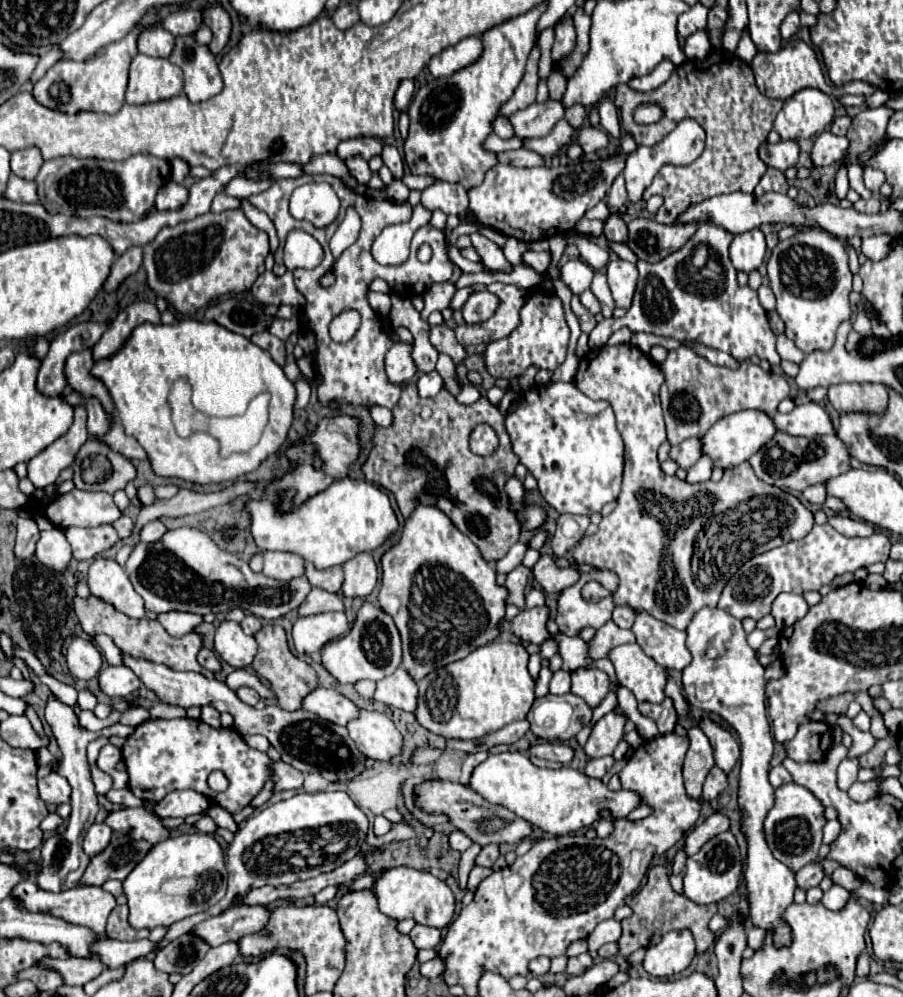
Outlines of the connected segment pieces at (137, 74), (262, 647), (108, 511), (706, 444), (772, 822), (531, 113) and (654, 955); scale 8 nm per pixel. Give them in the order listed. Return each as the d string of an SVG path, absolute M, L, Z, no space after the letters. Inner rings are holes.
M138 53L130 65L126 103L144 105L182 93L182 71L168 59Z
M266 623L262 625L262 629L254 635L254 639L258 641L258 655L252 663L252 669L256 671L256 675L260 679L266 679L278 699L278 705L286 711L296 711L300 709L300 699L312 691L312 687L316 687L316 671L302 659L298 659L296 655L292 655L290 647L288 647L288 639L286 639L286 631L282 629L282 625L274 625L274 623Z
M72 489L70 493L58 495L46 507L34 505L34 511L40 511L48 517L54 527L98 527L104 523L114 523L122 511L112 501L110 493L104 491L83 491Z
M760 409L738 411L732 415L726 415L724 419L720 419L716 425L708 429L708 433L702 437L702 453L706 453L714 461L714 467L730 469L740 465L742 461L748 461L760 447L764 447L776 435L776 431L778 429L768 413Z
M788 783L776 789L774 807L768 811L764 819L764 835L772 855L782 861L792 871L802 869L818 857L818 849L822 845L822 827L824 827L824 807L822 803L802 785Z
M558 101L532 103L510 117L516 137L548 137L554 125L564 117L564 107Z
M670 931L658 945L646 951L642 965L652 977L678 975L690 965L694 947L696 944L690 931Z

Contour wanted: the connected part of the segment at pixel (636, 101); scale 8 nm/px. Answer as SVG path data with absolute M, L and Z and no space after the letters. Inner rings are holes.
M714 51L700 63L686 61L674 69L672 77L664 85L648 93L632 91L624 83L616 85L614 105L620 109L622 127L638 145L658 145L686 117L698 121L698 125L706 131L706 151L702 151L694 163L684 167L664 165L646 189L644 199L650 199L652 195L664 197L664 205L656 213L658 223L674 225L690 205L722 193L752 193L766 171L766 165L758 157L758 147L766 141L774 117L782 109L782 101L762 95L756 87L752 69L738 57L724 55L726 53ZM640 105L658 105L662 109L662 119L650 125L634 123L634 109Z

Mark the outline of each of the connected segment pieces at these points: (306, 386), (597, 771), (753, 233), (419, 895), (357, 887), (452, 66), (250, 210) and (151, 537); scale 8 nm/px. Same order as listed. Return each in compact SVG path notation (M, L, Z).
M301 376L295 383L296 391L298 391L298 399L296 399L296 409L304 409L309 403L311 395L311 384L309 381Z
M614 757L592 759L592 761L588 761L588 765L586 765L584 773L586 773L588 777L592 777L592 779L602 779L602 777L604 777L604 773L612 767L612 763L614 763Z
M750 229L746 233L734 235L730 243L730 259L736 269L750 273L764 263L764 255L766 255L766 241L760 229Z
M390 867L374 881L374 895L378 899L378 909L396 919L414 919L420 925L444 929L454 915L454 895L450 887L428 871L418 871L412 867Z
M378 871L378 873L372 873L372 875L356 877L356 879L352 881L352 885L350 885L350 891L364 891L364 889L370 889L370 887L372 887L372 879L376 879L376 875L380 875L380 871Z
M466 37L458 41L456 45L444 49L442 53L434 55L428 63L428 71L434 79L446 77L456 73L458 69L474 63L482 53L482 43L478 37Z
M244 199L242 203L244 203L242 211L244 211L246 219L248 219L254 227L258 227L258 229L262 229L262 231L266 231L266 233L268 233L268 237L270 237L270 253L274 253L274 251L278 249L278 237L276 237L274 223L268 219L268 215L264 215L264 213L256 211L256 207L252 207L246 199Z
M152 521L148 525L144 525L144 529L140 531L140 539L144 543L156 543L162 535L166 533L166 527L162 521Z

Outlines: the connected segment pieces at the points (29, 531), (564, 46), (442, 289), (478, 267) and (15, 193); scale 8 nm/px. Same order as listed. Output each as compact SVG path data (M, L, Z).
M18 517L18 537L16 537L16 545L14 545L16 559L24 561L24 559L30 559L34 555L36 535L38 535L38 527L36 527L34 519Z
M558 21L554 29L556 29L556 39L552 47L552 61L558 63L576 47L576 31L574 31L572 21Z
M450 281L434 283L432 287L428 287L424 291L424 303L426 305L424 305L424 311L420 313L420 317L426 319L432 311L442 311L444 307L448 307L452 297L454 297L454 293L456 293L456 287Z
M450 247L448 251L450 251L450 257L452 257L452 261L454 261L454 263L456 263L456 265L458 265L458 267L464 271L464 273L480 273L480 271L484 271L484 273L490 273L490 269L488 269L488 267L484 267L482 263L472 263L472 261L464 259L456 247Z
M10 175L4 197L10 201L18 201L18 203L38 203L36 181L26 181L26 179L20 179L16 175Z

